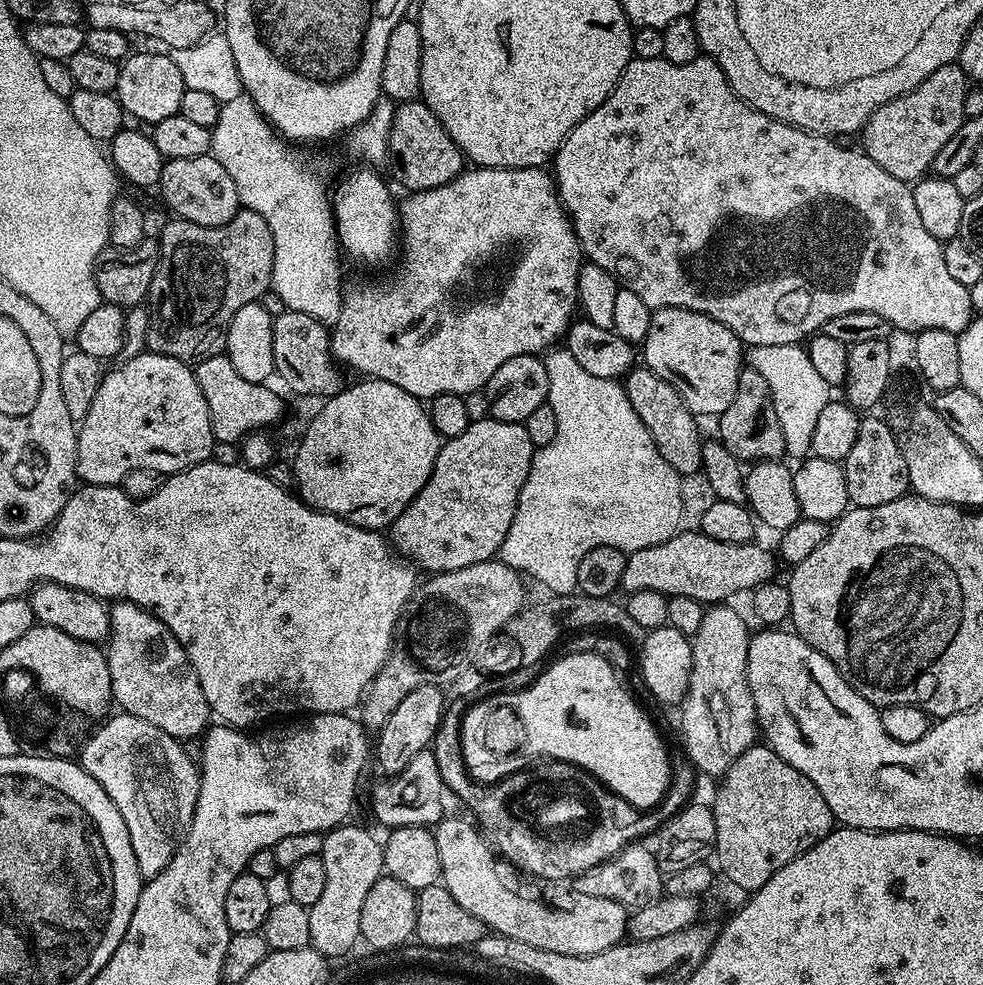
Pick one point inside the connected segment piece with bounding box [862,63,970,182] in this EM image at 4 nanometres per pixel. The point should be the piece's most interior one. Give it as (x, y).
(904, 135)

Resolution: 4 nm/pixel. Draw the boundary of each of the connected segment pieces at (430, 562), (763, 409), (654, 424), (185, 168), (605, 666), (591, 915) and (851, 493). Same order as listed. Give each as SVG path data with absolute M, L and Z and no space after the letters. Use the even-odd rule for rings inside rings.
M491 418L473 419L468 428L462 430L462 434L441 443L426 486L418 490L406 510L402 510L402 514L390 525L391 547L401 557L410 558L413 565L421 569L424 567L428 574L462 570L466 566L493 559L506 538L506 530L510 530L510 522L514 522L518 494L526 482L526 474L530 474L533 451L530 434L526 434L523 424Z
M747 366L741 367L738 378L738 390L734 390L734 399L730 406L718 417L720 432L718 438L741 462L757 460L774 460L785 455L782 426L776 417L776 411L770 398L770 390L766 386L766 378L758 374L758 370Z
M647 366L633 367L632 371L623 377L622 383L630 406L634 406L634 414L638 414L646 430L650 430L650 438L654 438L658 454L662 454L662 458L666 458L666 462L670 462L670 466L674 466L674 470L679 472L681 477L697 475L702 462L702 435L700 436L700 428L696 425L697 417L684 405L678 390L674 390L670 382L658 378L658 374L654 374Z
M210 154L198 158L182 158L167 160L162 170L162 178L158 185L167 206L179 219L194 222L204 228L225 225L240 211L242 205L238 198L238 190L226 173L222 164Z
M592 652L561 655L558 660L529 688L521 692L504 690L499 693L501 696L492 696L469 707L460 723L460 758L464 761L465 773L480 784L488 784L484 786L496 786L515 772L527 769L528 760L547 758L583 768L637 810L656 807L670 783L670 752L664 749L647 714L616 677L617 669L606 658Z
M452 814L445 815L434 825L432 837L438 846L440 880L444 889L450 898L454 898L454 902L458 902L458 906L462 906L462 910L481 920L485 929L501 936L518 938L518 942L538 946L538 950L554 950L554 954L571 956L598 954L602 950L610 950L610 946L625 939L630 912L618 901L606 897L581 896L573 908L547 908L536 900L519 896L504 881L496 865L498 856L493 845L485 839L481 829L469 820Z
M868 414L861 419L858 438L854 438L850 454L846 454L842 461L849 501L858 508L882 506L882 502L894 502L894 498L902 498L910 492L906 458L896 441L896 433L887 419L872 415L876 414Z

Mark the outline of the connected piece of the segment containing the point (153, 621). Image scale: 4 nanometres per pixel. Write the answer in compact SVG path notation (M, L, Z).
M117 600L108 609L110 630L106 641L106 655L110 666L110 686L112 698L121 713L142 718L142 722L150 722L150 726L158 726L175 740L189 742L203 737L210 721L213 719L212 708L206 702L206 694L198 682L198 674L190 666L186 650L174 638L172 631L154 614L144 608L132 604L129 600Z

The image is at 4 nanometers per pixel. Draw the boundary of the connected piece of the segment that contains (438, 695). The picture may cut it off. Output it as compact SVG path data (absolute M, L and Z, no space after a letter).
M438 684L418 686L410 690L410 694L406 694L406 698L398 702L398 706L394 706L394 714L386 718L386 722L378 730L377 736L380 737L377 740L375 737L374 740L374 764L376 760L377 766L384 771L385 777L391 778L398 775L408 765L410 758L414 758L414 754L431 745L440 725L440 719L444 717L445 707L446 692Z

